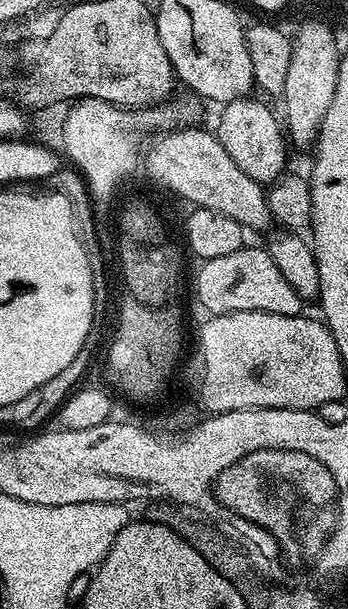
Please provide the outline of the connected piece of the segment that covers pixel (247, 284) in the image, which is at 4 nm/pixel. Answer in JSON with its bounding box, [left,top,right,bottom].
[196,248,302,315]

